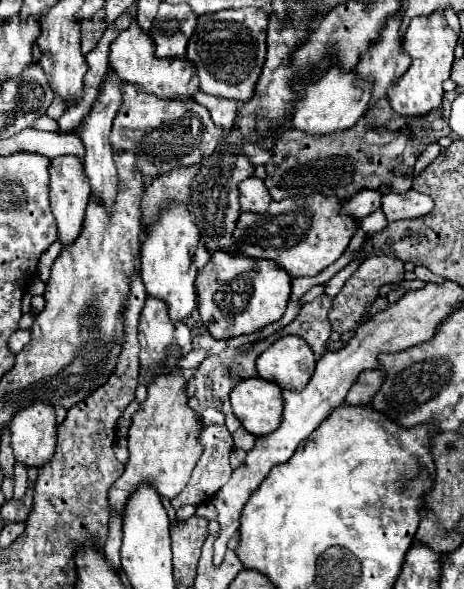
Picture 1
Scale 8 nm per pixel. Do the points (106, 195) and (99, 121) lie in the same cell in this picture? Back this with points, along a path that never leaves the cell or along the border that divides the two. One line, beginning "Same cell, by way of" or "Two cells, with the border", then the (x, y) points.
Same cell, by way of (106, 188), (101, 151)

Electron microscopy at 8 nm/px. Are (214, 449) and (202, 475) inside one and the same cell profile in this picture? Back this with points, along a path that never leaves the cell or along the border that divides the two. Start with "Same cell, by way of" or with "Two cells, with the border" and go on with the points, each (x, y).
Same cell, by way of (202, 467)

